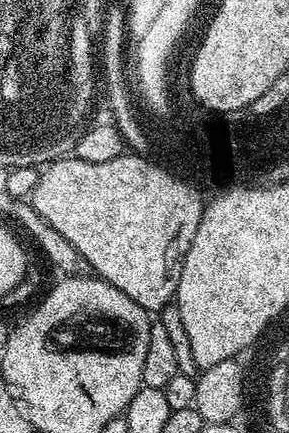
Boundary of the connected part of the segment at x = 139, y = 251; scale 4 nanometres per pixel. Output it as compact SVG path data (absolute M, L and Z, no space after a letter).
M123 152L116 160L104 160L104 164L67 156L49 163L41 171L32 195L36 212L82 253L91 271L103 282L120 288L124 296L136 300L147 312L164 309L177 295L182 265L204 209L204 198L185 182L185 177L177 178L177 173L159 165L130 152Z

